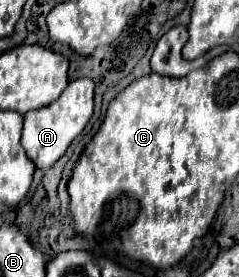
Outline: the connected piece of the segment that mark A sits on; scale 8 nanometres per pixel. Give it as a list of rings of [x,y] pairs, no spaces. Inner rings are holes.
[[[91,78],[73,80],[67,84],[63,94],[55,102],[25,114],[21,142],[23,142],[27,156],[33,160],[33,164],[39,170],[49,170],[65,154],[69,144],[81,134],[81,130],[89,122],[93,114],[93,88],[95,84]]]

